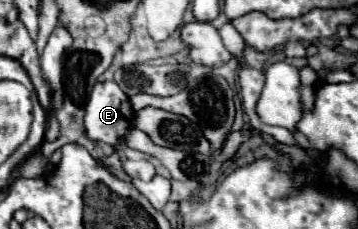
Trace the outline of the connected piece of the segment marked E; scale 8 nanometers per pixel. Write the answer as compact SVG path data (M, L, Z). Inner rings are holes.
M97 82L87 104L85 128L87 136L95 142L105 142L117 146L123 142L123 136L129 130L133 120L133 110L129 98L121 88L111 82Z

